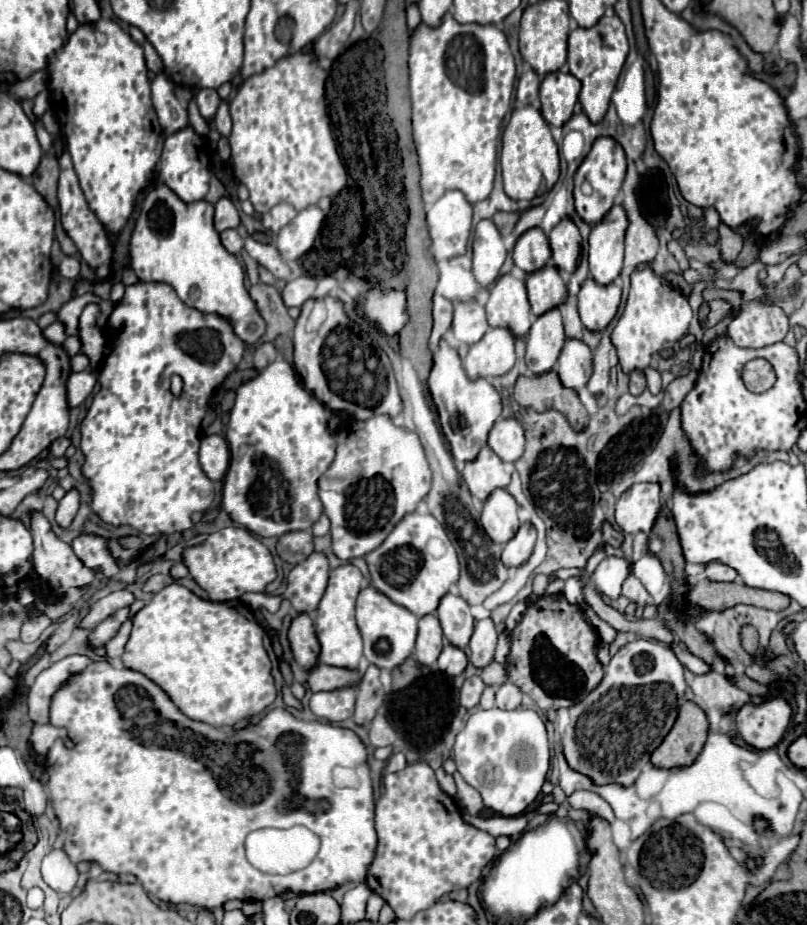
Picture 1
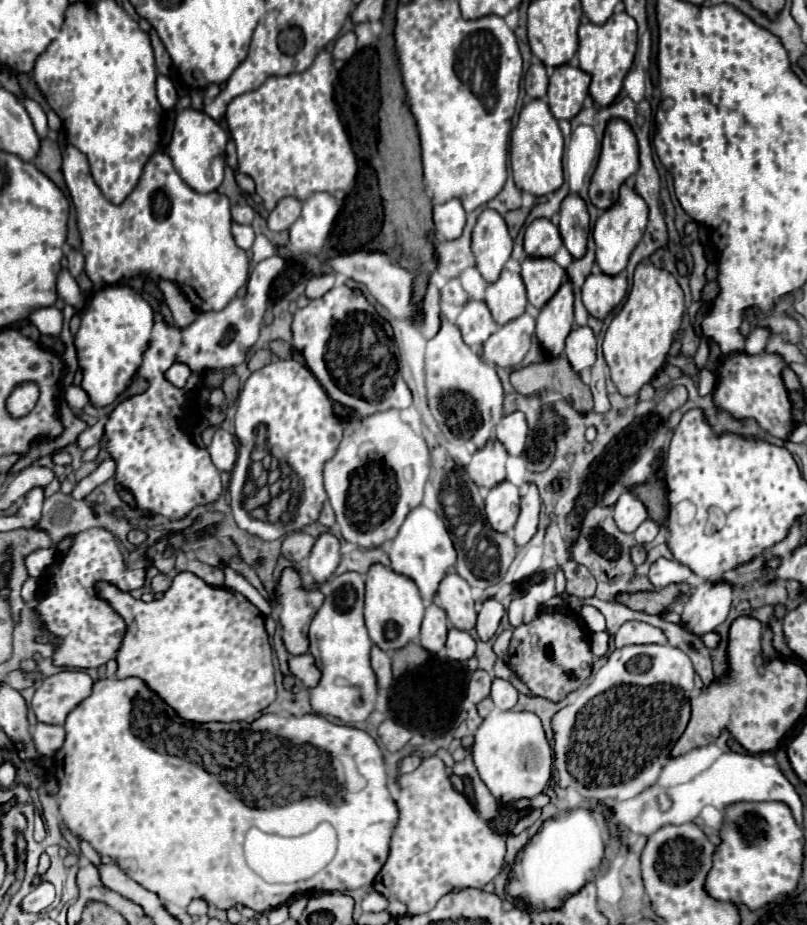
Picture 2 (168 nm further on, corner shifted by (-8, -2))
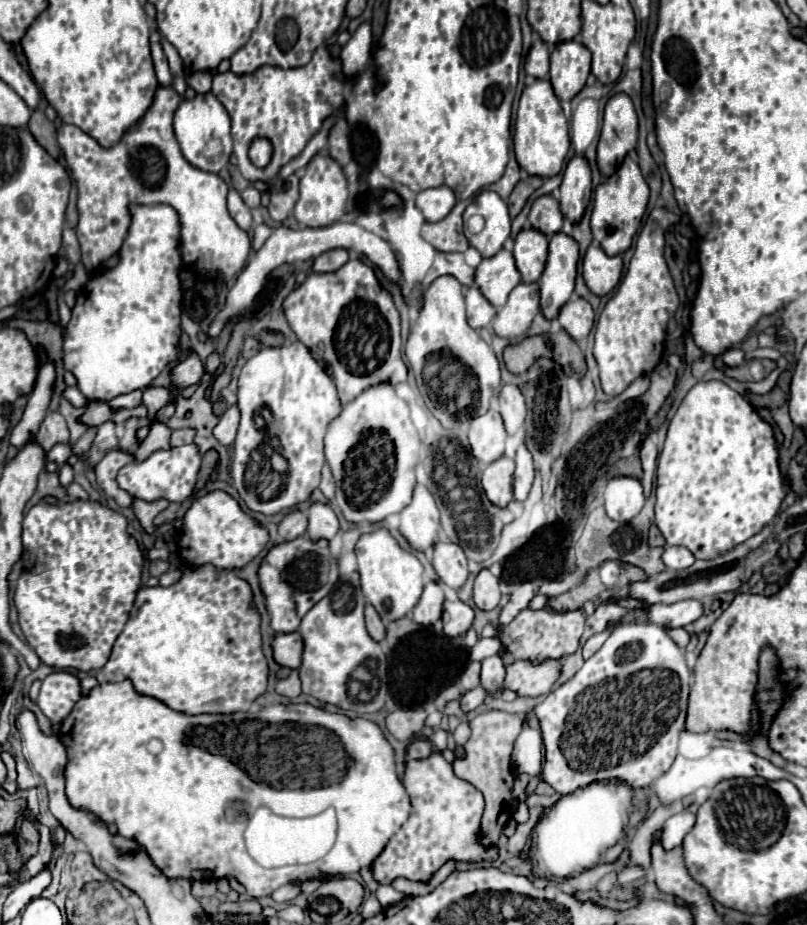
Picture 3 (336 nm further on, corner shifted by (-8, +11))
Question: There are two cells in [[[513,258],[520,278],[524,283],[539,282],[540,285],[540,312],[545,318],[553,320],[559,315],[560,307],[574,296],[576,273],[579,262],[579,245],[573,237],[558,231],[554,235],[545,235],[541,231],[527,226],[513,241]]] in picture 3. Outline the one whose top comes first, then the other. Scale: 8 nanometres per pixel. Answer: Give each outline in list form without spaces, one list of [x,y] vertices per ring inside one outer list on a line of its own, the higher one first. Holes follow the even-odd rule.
[[[527,226],[519,231],[513,242],[513,258],[522,282],[538,282],[547,262],[548,235]]]
[[[563,231],[548,236],[547,262],[538,279],[540,312],[545,318],[556,318],[560,307],[575,295],[579,259],[579,245],[573,237]]]

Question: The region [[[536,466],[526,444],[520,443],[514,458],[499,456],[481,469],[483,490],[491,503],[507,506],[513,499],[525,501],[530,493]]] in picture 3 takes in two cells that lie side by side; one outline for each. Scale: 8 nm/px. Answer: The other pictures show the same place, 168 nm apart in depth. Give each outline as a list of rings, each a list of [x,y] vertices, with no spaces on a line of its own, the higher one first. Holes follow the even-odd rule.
[[[520,443],[518,446],[514,456],[514,463],[514,483],[512,483],[514,499],[522,502],[527,499],[527,495],[529,495],[532,488],[534,475],[536,474],[536,466],[534,466],[534,460],[526,444]]]
[[[505,455],[482,467],[481,482],[491,503],[503,508],[514,499],[514,472],[514,458]]]

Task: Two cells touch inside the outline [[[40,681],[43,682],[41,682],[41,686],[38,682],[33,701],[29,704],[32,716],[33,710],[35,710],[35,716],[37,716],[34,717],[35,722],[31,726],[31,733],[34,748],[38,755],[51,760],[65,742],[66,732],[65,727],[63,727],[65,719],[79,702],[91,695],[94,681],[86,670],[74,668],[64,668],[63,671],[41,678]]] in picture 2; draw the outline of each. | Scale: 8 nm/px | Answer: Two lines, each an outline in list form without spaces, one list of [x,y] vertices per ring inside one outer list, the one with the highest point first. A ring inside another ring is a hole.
[[[64,668],[63,671],[52,674],[51,676],[41,678],[41,686],[39,682],[35,689],[35,695],[33,701],[30,702],[29,708],[32,712],[35,710],[34,720],[44,722],[44,724],[63,725],[65,719],[69,715],[69,712],[79,704],[79,702],[85,700],[87,696],[91,695],[93,678],[87,674],[86,670]]]
[[[35,721],[31,726],[34,748],[40,757],[53,759],[55,753],[63,746],[66,738],[63,725],[44,724]]]

